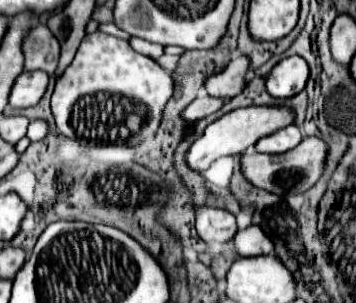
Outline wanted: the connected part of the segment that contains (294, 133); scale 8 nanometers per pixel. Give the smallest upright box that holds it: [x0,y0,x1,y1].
[256,125,302,153]

